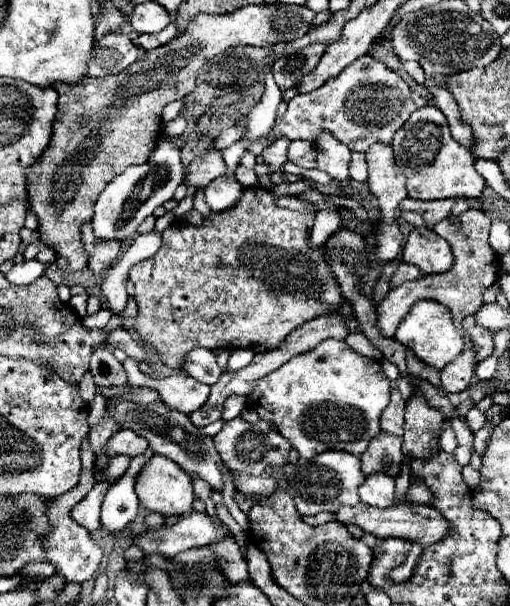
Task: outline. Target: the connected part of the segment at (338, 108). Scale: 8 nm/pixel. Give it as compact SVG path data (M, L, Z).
M362 55L316 91L294 95L288 101L286 113L282 117L276 117L272 129L258 141L250 143L246 149L254 155L260 155L280 137L314 143L322 131L328 131L352 151L364 153L364 149L368 149L372 143L390 145L394 131L400 129L414 111L416 105L410 99L408 83L402 81L402 77L388 69L384 63L376 61L370 55Z

